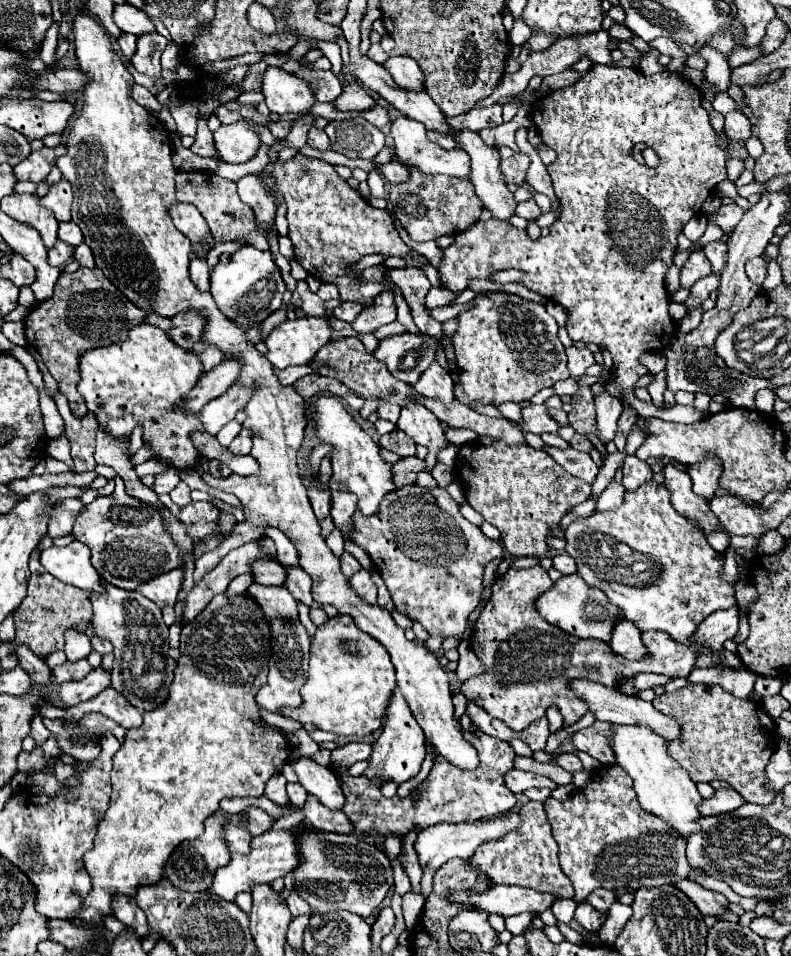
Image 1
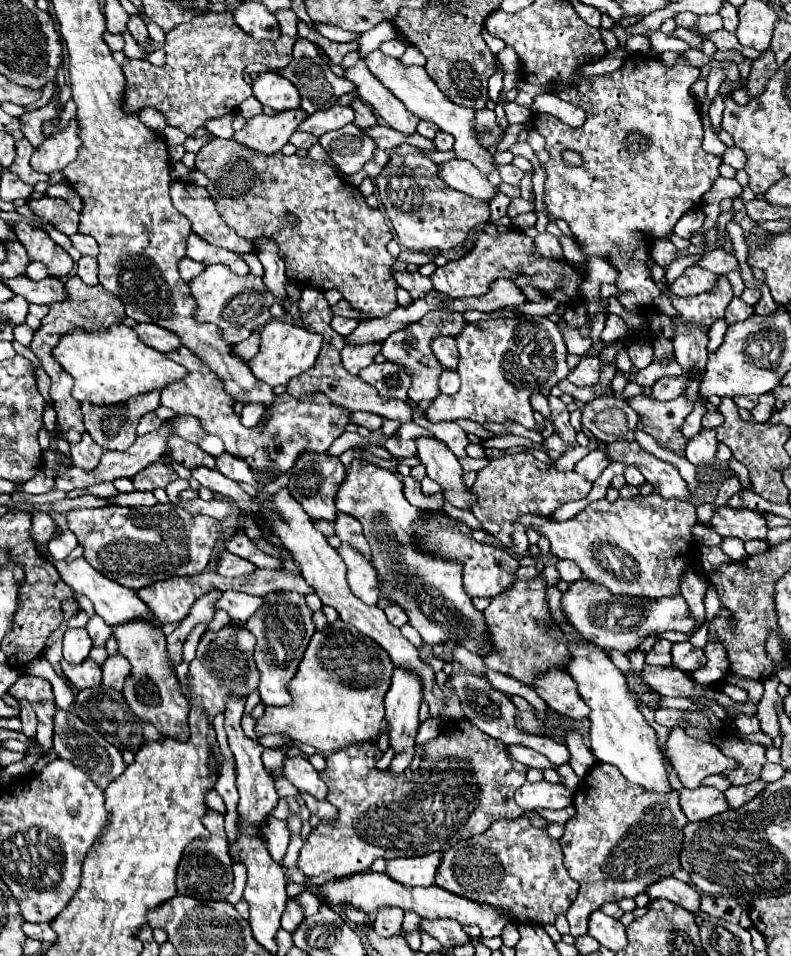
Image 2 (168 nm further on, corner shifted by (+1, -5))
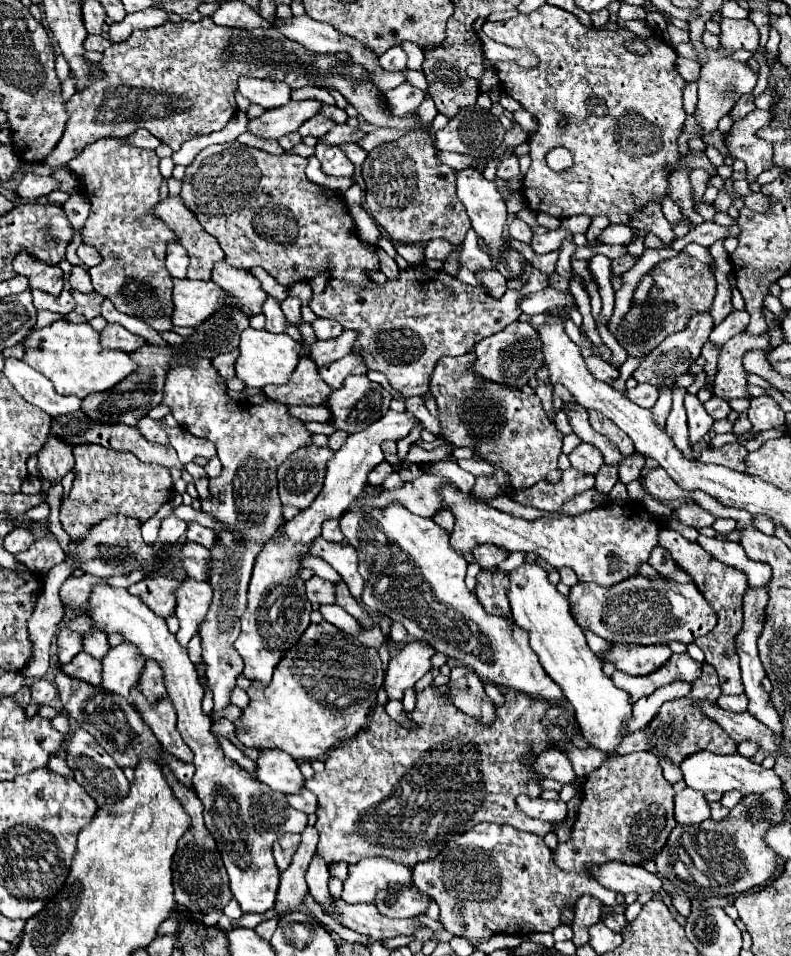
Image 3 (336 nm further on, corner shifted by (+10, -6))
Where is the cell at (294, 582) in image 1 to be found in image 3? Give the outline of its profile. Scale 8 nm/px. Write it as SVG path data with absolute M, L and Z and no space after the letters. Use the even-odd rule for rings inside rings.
M189 523L187 525L187 531L185 531L185 537L189 541L195 541L195 543L199 543L199 545L203 545L203 547L209 549L209 547L213 547L215 531L213 529L207 529L207 527L199 525L199 523Z

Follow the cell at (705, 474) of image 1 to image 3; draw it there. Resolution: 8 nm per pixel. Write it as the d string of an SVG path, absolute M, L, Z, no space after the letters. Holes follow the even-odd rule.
M695 393L685 395L685 409L687 409L687 423L689 423L689 441L695 445L703 439L705 433L709 433L713 419L709 419L709 413L705 411L703 403L697 399Z

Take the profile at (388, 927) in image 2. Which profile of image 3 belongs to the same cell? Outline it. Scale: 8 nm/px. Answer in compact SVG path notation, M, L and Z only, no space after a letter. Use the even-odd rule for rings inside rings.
M393 885L377 893L375 905L381 915L391 919L403 919L425 913L429 901L429 895L421 893L415 885Z

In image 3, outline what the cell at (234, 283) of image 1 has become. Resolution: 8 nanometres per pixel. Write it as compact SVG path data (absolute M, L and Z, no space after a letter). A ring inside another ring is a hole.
M173 279L173 313L171 323L175 327L197 327L205 317L217 311L217 303L229 299L213 281L189 281Z

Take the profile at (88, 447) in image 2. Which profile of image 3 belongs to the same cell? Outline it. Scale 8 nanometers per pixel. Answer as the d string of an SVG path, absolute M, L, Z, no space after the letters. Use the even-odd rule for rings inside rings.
M101 445L73 447L75 455L75 481L69 495L61 501L59 520L71 541L77 541L89 533L91 527L111 515L135 517L145 523L157 513L161 505L173 499L173 479L167 467L155 463L141 463L135 455L109 451Z

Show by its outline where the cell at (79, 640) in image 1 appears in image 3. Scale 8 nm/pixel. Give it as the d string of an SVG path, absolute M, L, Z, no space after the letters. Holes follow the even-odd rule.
M67 627L59 629L59 633L57 633L57 655L59 655L61 665L69 663L81 651L83 651L81 635L71 631L71 629L67 629Z

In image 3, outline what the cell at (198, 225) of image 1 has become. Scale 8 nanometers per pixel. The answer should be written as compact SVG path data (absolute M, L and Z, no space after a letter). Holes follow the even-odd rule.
M217 263L217 267L213 269L213 283L235 297L235 303L243 309L245 315L253 317L263 313L263 303L269 295L263 291L259 279L253 277L249 271L235 269L227 263Z

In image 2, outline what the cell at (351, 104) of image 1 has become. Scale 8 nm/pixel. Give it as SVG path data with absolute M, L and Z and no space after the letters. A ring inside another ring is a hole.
M334 104L332 108L328 110L322 110L322 112L316 112L312 116L308 116L300 126L298 130L302 132L310 132L314 136L322 136L330 130L338 130L342 128L344 124L350 124L354 120L354 110L352 106L342 106L342 104Z

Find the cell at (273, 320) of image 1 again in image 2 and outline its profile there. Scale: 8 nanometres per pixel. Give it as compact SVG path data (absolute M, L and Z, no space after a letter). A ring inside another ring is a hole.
M253 331L248 340L238 342L234 346L234 352L248 362L250 358L254 358L254 354L258 354L258 346L260 346L260 332Z

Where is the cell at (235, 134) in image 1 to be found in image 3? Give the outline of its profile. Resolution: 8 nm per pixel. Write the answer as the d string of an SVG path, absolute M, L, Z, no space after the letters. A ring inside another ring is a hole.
M317 99L307 101L289 101L287 105L281 105L277 109L267 109L261 117L249 121L249 131L265 137L265 139L279 139L285 133L297 131L307 119L319 113L323 107Z

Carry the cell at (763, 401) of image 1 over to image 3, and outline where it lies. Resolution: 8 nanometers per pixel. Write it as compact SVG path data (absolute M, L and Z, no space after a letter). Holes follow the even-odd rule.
M721 397L709 399L709 401L705 403L705 409L707 409L707 413L709 413L713 419L725 419L725 417L729 415L729 411L731 411L729 403L727 403L725 399L721 399Z

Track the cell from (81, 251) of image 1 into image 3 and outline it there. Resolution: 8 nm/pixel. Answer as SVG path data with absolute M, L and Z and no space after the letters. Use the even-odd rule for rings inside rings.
M73 267L71 277L69 277L69 285L73 291L81 291L81 293L91 293L93 285L91 285L91 277L87 271L83 271L81 267Z

